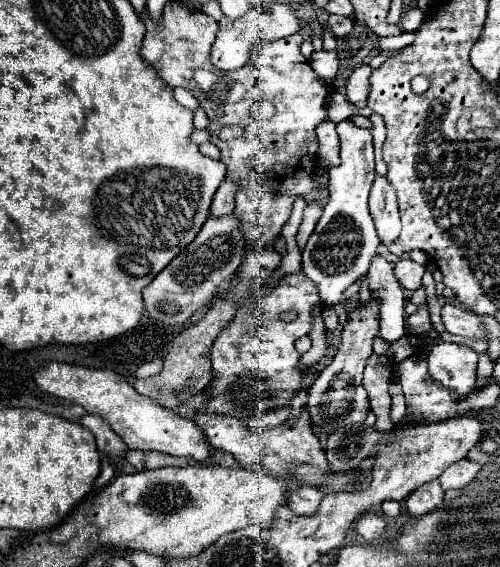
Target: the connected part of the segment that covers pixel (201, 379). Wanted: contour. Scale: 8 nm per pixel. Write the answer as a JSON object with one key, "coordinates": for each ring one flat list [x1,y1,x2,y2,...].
{"coordinates":[[220,298,218,304,214,304,214,308,210,308,208,314,198,324,182,330,172,340,172,344,168,348,168,354,164,358,164,368,162,368,160,374,134,382,136,392,142,394,142,396,148,396,148,398,154,398,158,404,162,404,170,410,176,410,190,396,204,390,204,386,208,386,210,378,212,378,210,346,216,340,216,336,220,334,220,330,226,328,226,324,232,320,234,314,236,314,236,302,230,302,228,298]]}

